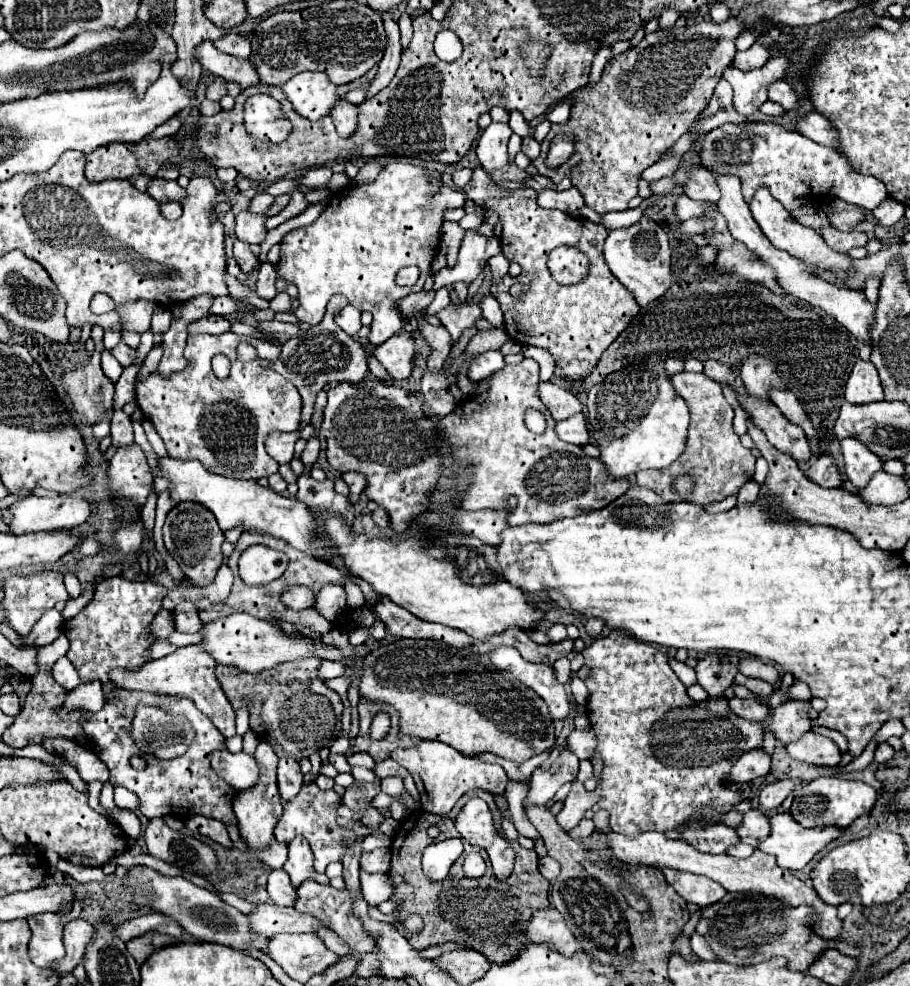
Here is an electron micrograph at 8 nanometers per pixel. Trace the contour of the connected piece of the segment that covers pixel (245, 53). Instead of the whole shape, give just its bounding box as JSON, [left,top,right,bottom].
[213,35,251,59]

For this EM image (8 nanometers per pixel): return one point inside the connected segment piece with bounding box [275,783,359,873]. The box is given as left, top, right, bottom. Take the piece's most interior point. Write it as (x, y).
(313, 813)

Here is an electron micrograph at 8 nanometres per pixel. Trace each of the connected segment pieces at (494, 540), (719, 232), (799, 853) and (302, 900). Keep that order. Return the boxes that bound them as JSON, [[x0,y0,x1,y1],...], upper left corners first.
[[451,505,509,545],[705,205,787,295],[759,813,843,871],[295,879,377,953]]

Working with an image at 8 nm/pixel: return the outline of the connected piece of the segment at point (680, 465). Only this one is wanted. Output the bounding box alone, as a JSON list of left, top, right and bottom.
[637,373,755,505]

